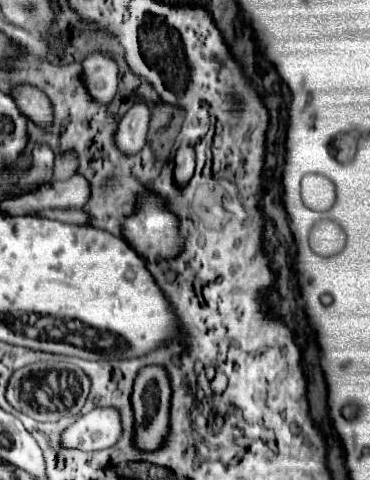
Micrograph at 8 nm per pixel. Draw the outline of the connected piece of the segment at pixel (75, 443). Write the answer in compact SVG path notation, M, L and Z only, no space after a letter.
M95 408L81 416L61 434L61 446L85 452L113 446L121 436L119 414L113 408Z

